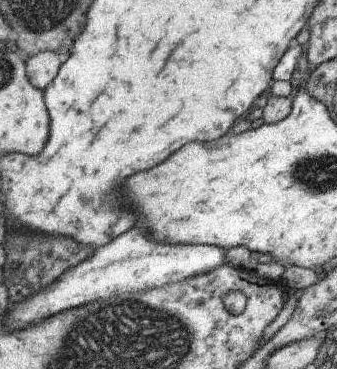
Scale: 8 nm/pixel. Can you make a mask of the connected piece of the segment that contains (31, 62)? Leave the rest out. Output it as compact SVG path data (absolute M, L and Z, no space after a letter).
M38 52L30 56L25 61L25 72L28 81L40 91L54 79L58 67L60 67L60 57L57 52Z

